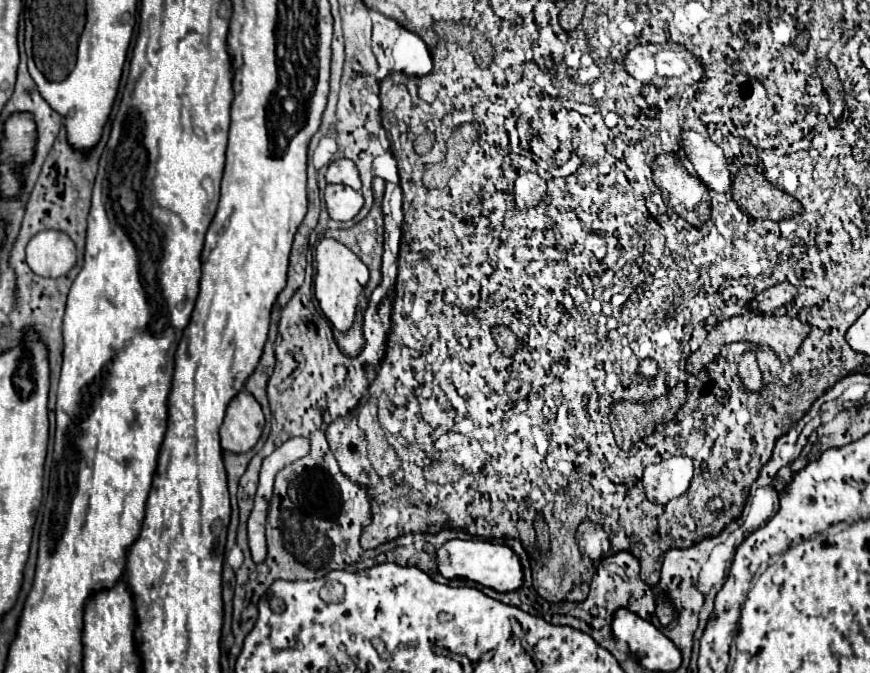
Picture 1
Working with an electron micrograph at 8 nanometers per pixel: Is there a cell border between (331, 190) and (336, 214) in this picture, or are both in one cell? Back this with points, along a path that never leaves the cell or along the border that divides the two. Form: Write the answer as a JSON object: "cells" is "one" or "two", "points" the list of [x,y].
{"cells":"one","points":[[332,202]]}

